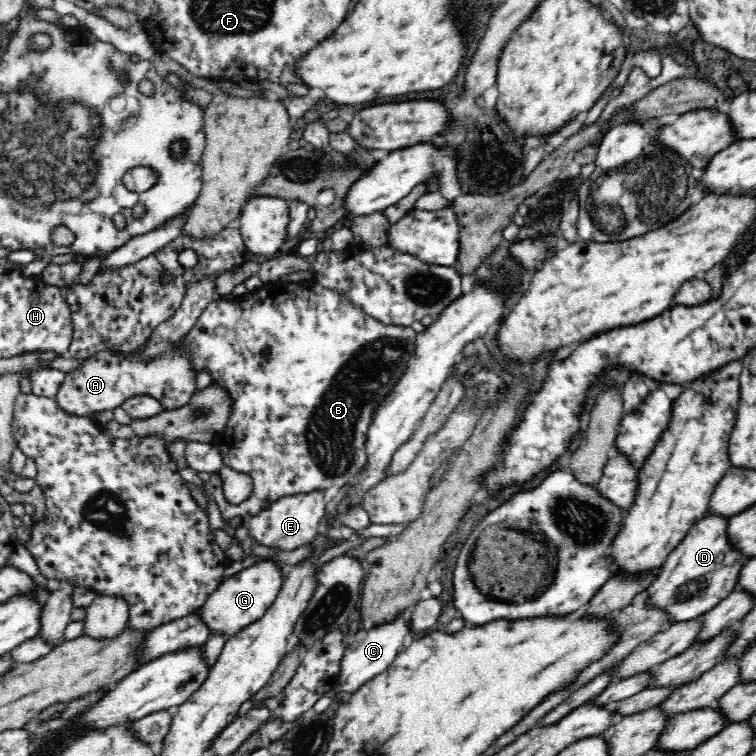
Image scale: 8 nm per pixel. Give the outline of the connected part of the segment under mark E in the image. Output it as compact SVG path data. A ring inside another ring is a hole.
M314 489L308 492L287 494L274 499L264 510L246 521L254 544L291 551L300 547L310 546L321 531L325 519L326 502L324 489Z

